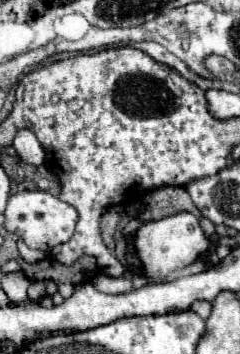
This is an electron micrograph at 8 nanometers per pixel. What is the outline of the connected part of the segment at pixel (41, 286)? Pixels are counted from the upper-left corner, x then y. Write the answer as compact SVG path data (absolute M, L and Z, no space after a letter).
M31 282L29 290L27 290L27 296L31 302L39 302L41 298L49 296L51 290L47 286L53 286L53 282Z

